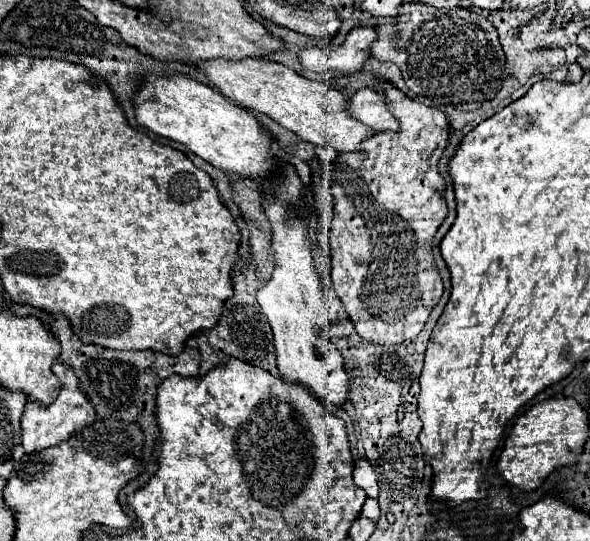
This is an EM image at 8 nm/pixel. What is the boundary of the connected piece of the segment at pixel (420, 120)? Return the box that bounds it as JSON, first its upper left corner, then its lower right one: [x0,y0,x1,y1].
[320,79,448,345]

